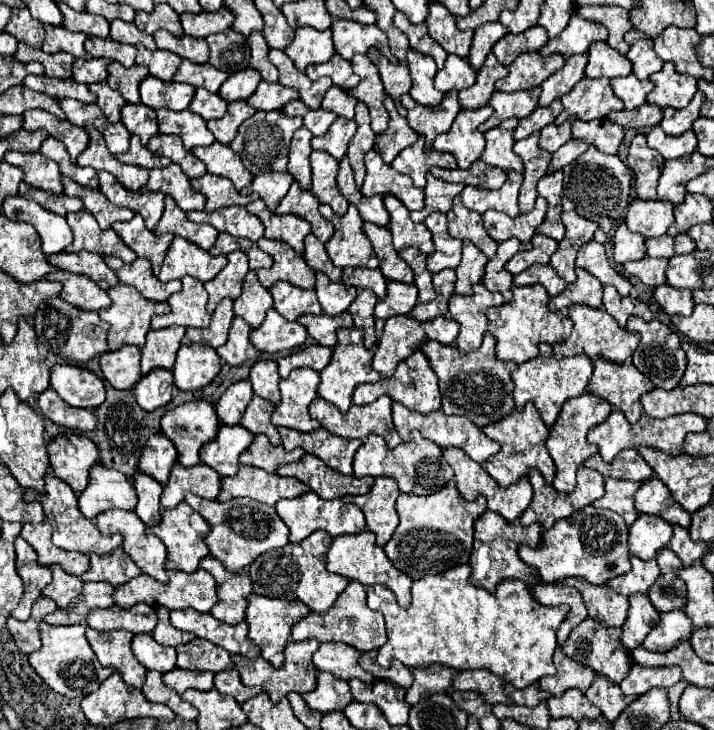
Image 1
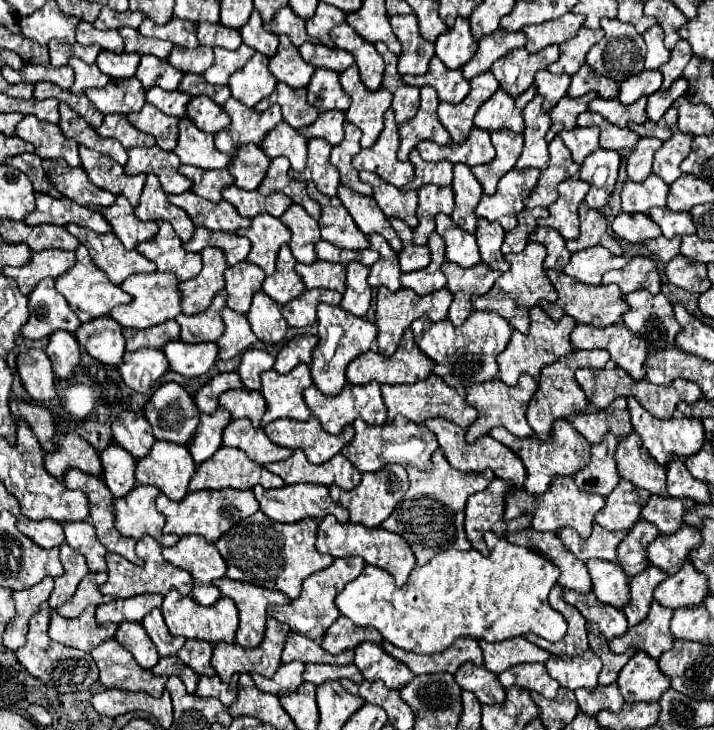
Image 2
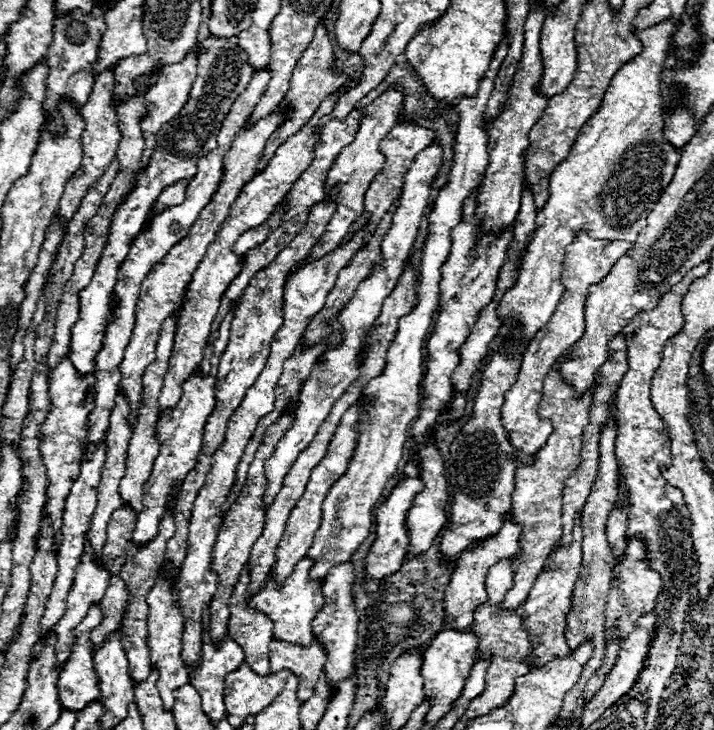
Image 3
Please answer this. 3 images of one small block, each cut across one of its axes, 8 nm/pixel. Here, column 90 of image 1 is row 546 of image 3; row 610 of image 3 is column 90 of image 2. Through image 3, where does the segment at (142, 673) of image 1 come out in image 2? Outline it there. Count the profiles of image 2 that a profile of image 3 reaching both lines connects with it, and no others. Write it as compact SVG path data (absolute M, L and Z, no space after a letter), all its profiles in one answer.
M88 606L78 618L66 620L56 610L50 612L50 628L48 636L54 642L90 652L100 642L106 642L116 636L116 624L98 624L94 618L96 608Z

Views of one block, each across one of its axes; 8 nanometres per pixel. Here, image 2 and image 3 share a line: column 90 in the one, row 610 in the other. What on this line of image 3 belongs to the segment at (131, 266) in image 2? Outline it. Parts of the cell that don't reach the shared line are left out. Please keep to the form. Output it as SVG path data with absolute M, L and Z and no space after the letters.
M244 566L240 580L230 598L230 620L228 632L236 644L242 646L246 652L246 664L260 676L268 676L270 662L268 662L268 644L274 636L274 624L268 620L266 614L248 608L246 590L250 584L250 570Z

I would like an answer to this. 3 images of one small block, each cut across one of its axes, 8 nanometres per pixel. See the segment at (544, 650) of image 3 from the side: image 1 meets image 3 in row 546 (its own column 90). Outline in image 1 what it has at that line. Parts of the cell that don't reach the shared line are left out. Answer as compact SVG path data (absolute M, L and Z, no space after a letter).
M116 548L106 556L90 554L90 570L84 572L80 578L84 582L104 580L104 582L110 582L112 586L120 586L140 574L142 570L130 560L130 556L122 548Z

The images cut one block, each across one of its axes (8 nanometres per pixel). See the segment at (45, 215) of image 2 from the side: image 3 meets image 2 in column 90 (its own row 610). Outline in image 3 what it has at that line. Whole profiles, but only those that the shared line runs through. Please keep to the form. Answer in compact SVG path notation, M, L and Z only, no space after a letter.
M286 412L286 416L282 416L282 420L276 420L276 424L272 428L268 428L268 432L264 434L264 440L254 456L254 462L250 464L250 472L248 472L248 478L246 478L246 484L238 496L238 500L232 504L232 508L226 512L226 518L224 518L224 526L222 530L218 532L218 538L216 538L216 544L214 544L214 560L212 560L212 570L218 572L218 590L210 602L210 636L216 644L220 644L220 640L224 638L224 632L226 632L226 624L228 624L228 616L230 616L230 606L228 606L228 598L232 596L232 590L240 578L240 572L242 572L242 566L248 564L248 558L250 558L250 550L252 550L252 544L262 536L262 530L264 530L264 514L266 514L266 508L264 508L264 490L266 490L266 484L268 484L268 478L264 474L264 462L272 456L272 452L276 450L278 442L282 440L282 436L288 432L288 428L292 428L294 424L294 412Z

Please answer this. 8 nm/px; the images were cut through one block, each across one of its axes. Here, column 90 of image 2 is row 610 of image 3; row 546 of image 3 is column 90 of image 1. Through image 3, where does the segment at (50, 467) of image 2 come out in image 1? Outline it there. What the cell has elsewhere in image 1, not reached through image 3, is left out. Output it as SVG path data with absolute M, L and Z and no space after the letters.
M94 464L86 490L78 496L80 512L86 518L96 518L100 512L110 508L134 510L136 508L136 490L130 480L116 470Z

